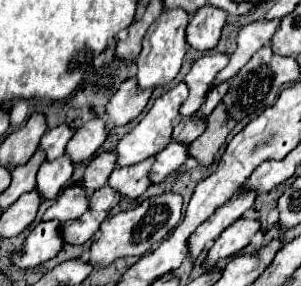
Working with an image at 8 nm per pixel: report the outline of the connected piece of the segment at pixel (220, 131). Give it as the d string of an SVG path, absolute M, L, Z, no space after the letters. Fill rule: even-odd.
M219 104L209 114L209 126L203 136L199 136L195 142L191 142L191 156L199 158L201 164L213 164L215 158L221 154L221 148L227 142L227 136L231 134L231 128L225 126L229 122L229 112L223 104Z

